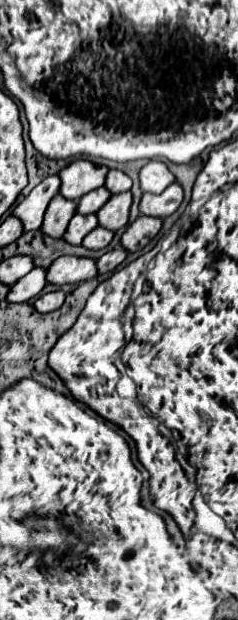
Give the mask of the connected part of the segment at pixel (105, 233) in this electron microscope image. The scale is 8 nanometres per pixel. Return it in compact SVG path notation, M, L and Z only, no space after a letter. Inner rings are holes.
M96 227L90 235L86 235L86 239L82 241L82 245L88 247L88 249L104 249L112 241L112 237L114 237L114 233L110 229Z

